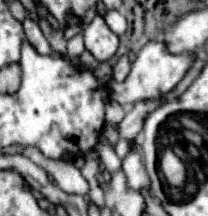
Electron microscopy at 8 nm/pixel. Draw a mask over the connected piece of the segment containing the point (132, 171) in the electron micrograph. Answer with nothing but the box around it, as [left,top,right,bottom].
[122,144,152,194]

